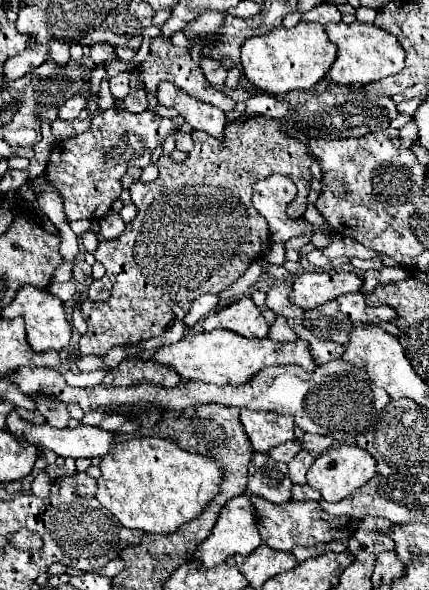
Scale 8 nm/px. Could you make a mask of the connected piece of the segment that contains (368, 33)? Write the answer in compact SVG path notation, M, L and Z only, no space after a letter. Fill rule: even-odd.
M358 21L350 23L350 25L348 23L334 23L334 25L326 27L326 33L328 33L328 39L338 49L336 61L330 67L330 79L336 85L366 85L366 83L396 75L404 67L404 49L402 49L402 45L398 45L398 39L392 33L388 33L386 29L380 29L374 23L358 23Z

